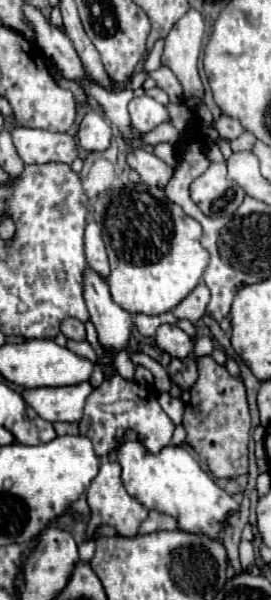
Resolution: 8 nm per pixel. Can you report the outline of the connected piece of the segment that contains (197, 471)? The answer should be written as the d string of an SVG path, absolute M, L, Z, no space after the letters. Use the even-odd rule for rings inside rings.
M126 429L114 453L122 465L124 489L146 509L158 509L160 513L176 517L178 527L184 531L200 531L208 537L218 537L226 513L234 509L236 503L224 489L214 483L208 473L200 469L196 459L184 447L168 445L154 455L142 445L136 431Z

